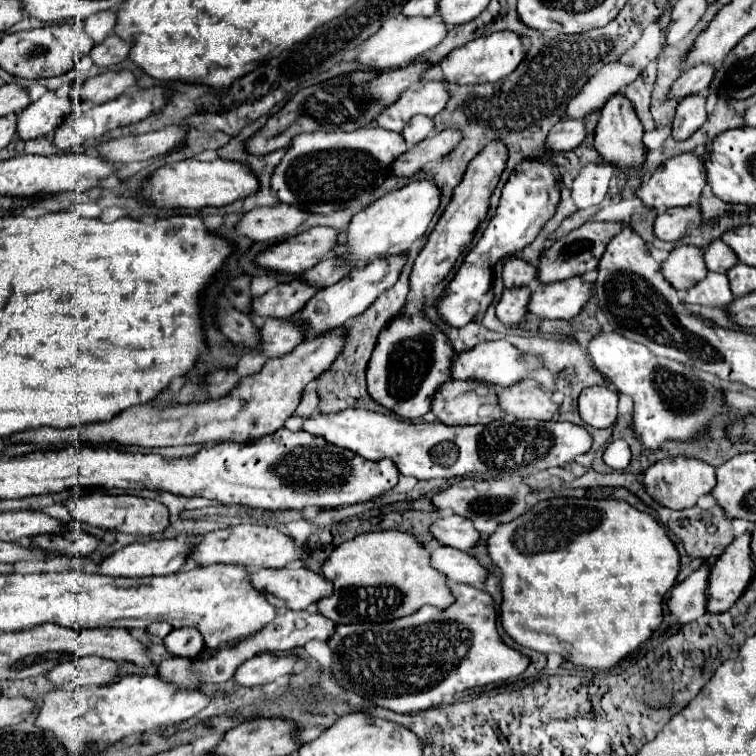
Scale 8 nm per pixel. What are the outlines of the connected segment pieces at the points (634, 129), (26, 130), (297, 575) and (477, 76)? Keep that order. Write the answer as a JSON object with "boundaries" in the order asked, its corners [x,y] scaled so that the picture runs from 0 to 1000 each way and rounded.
{"boundaries":[[[[815,123],[804,131],[804,136],[796,142],[794,147],[794,157],[786,173],[786,194],[788,200],[804,210],[812,218],[823,218],[823,221],[839,221],[847,218],[852,213],[852,189],[849,189],[849,163],[839,147],[839,139],[828,131],[828,126]]],[[[74,120],[58,123],[50,134],[40,136],[32,147],[26,147],[24,155],[24,181],[37,187],[48,184],[53,179],[66,179],[79,163],[85,160],[85,152],[93,152],[101,136],[90,128],[77,128]]],[[[405,750],[394,753],[344,753],[331,758],[333,774],[347,782],[357,784],[378,798],[381,806],[399,808],[413,798],[439,787],[439,771],[429,766],[429,761],[415,758]]],[[[661,41],[661,44],[651,44],[646,49],[627,52],[611,62],[595,67],[582,81],[582,89],[587,97],[587,107],[593,107],[593,110],[606,110],[606,112],[656,110],[659,104],[675,99],[690,78],[693,78],[693,62],[690,62],[688,49],[675,41]]]]}

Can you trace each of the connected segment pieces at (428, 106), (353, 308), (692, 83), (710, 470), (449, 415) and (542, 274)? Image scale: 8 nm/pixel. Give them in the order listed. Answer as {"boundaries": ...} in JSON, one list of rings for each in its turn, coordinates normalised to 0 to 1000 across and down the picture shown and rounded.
{"boundaries":[[[[566,110],[556,112],[548,120],[534,120],[526,136],[519,136],[519,142],[511,142],[508,147],[503,147],[503,152],[497,152],[495,165],[529,176],[548,152],[577,155],[593,134],[590,115],[593,110]]],[[[537,337],[519,340],[519,343],[497,343],[479,356],[463,358],[463,364],[450,369],[444,377],[423,382],[405,401],[405,406],[389,417],[389,422],[402,422],[402,427],[413,427],[413,438],[410,438],[413,443],[423,443],[423,438],[439,438],[439,433],[452,433],[466,419],[481,414],[505,385],[511,385],[513,380],[519,380],[526,372],[534,345],[537,345]]],[[[926,83],[926,86],[918,86],[918,89],[907,91],[899,99],[899,104],[889,112],[886,128],[902,131],[902,128],[915,126],[915,123],[929,123],[931,126],[934,118],[942,110],[942,99],[944,97],[947,97],[947,91],[939,83]]],[[[905,602],[884,604],[854,620],[852,644],[878,671],[910,673],[910,671],[918,671],[929,655],[937,655],[942,644],[947,644],[947,620],[921,604],[905,604]]],[[[590,504],[579,512],[574,528],[571,528],[571,546],[577,549],[579,557],[587,562],[643,562],[653,554],[661,554],[667,546],[659,538],[656,530],[656,515],[648,507],[638,504]]],[[[823,292],[817,295],[772,295],[770,300],[765,300],[762,306],[757,306],[754,311],[749,311],[746,316],[735,319],[728,329],[720,329],[714,337],[714,348],[712,348],[712,372],[717,374],[735,374],[735,372],[746,372],[751,366],[765,366],[770,361],[786,358],[791,353],[791,345],[804,324],[804,319],[820,308],[823,303]]]]}

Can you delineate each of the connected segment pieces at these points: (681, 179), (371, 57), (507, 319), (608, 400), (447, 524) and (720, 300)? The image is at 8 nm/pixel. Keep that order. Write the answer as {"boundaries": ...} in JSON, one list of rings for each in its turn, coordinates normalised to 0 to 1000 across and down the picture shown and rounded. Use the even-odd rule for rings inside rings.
{"boundaries":[[[[897,205],[884,210],[881,216],[876,216],[862,231],[860,237],[849,239],[847,247],[841,250],[841,261],[862,276],[870,274],[910,274],[910,271],[921,271],[923,261],[929,255],[929,247],[934,245],[931,237],[931,218],[926,213],[926,208],[921,205]]],[[[532,20],[513,25],[513,30],[505,30],[497,46],[492,46],[487,54],[474,60],[474,73],[471,83],[479,89],[487,89],[492,94],[508,94],[508,91],[524,91],[524,89],[537,89],[548,78],[553,78],[558,70],[574,65],[587,49],[590,49],[590,33],[579,20],[574,22],[561,22],[561,25],[537,25]]],[[[698,380],[667,382],[661,398],[656,401],[656,419],[664,427],[685,430],[698,414],[698,409],[696,409],[698,396],[701,396],[701,382]]],[[[778,512],[767,520],[767,552],[788,567],[807,565],[815,557],[817,520],[802,512]]],[[[608,681],[582,684],[577,692],[571,692],[569,702],[585,721],[603,724],[608,729],[622,729],[635,716],[635,705],[630,702],[627,692]]],[[[937,358],[937,364],[926,374],[913,380],[905,390],[905,401],[923,401],[923,403],[937,403],[937,406],[958,406],[968,396],[971,390],[963,380],[960,364],[942,361],[942,358]]]]}

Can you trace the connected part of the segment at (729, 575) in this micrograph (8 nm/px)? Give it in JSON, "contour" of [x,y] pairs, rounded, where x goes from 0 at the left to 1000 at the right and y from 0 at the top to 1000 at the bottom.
{"contour":[[[989,702],[976,708],[950,737],[937,763],[937,803],[939,811],[955,811],[971,800],[984,784],[997,755],[995,729],[989,724]]]}

